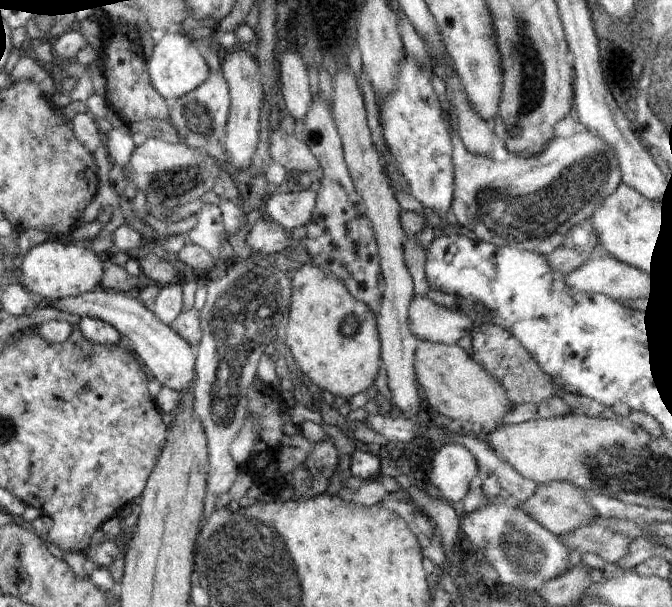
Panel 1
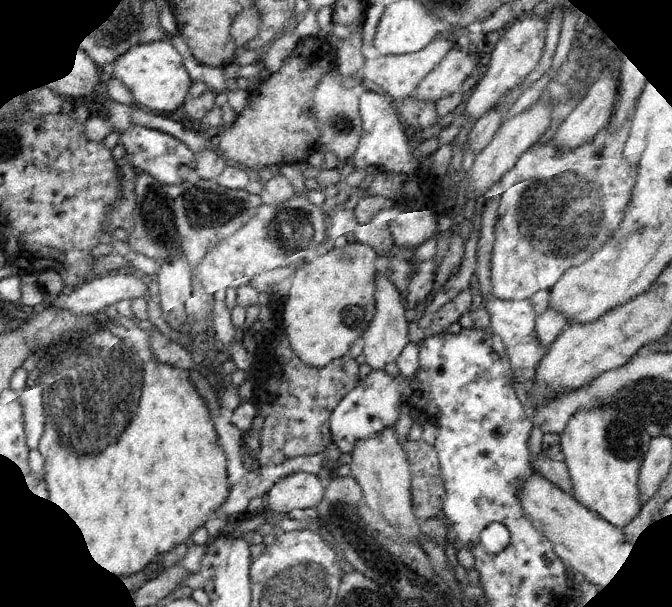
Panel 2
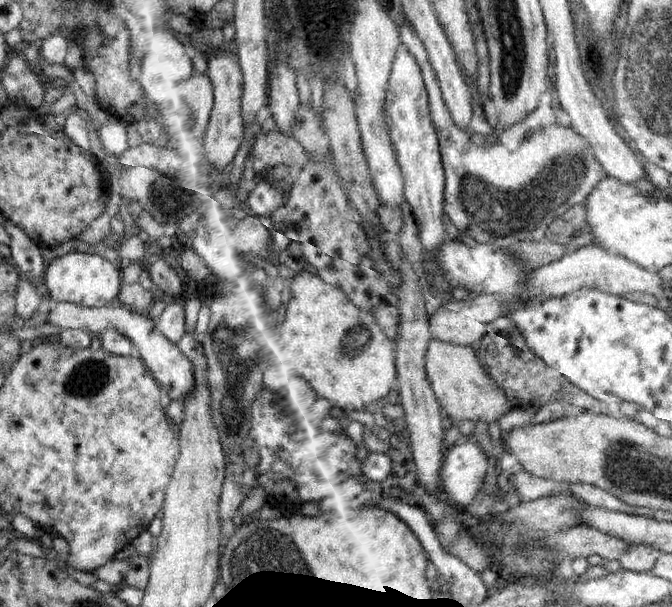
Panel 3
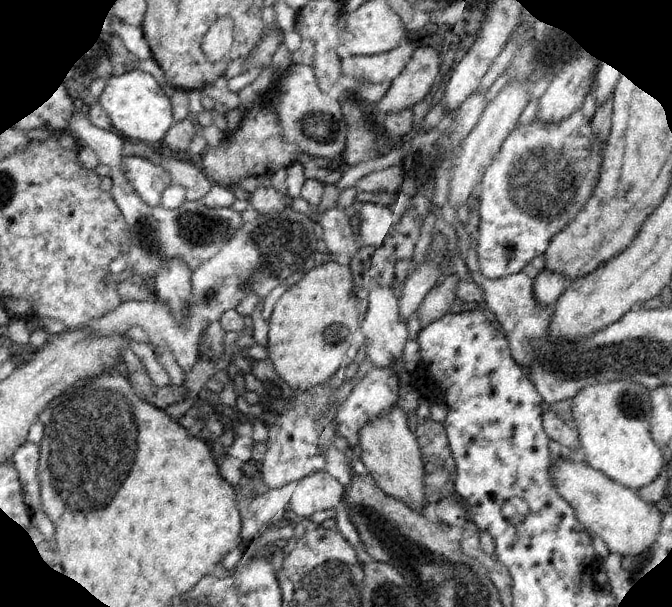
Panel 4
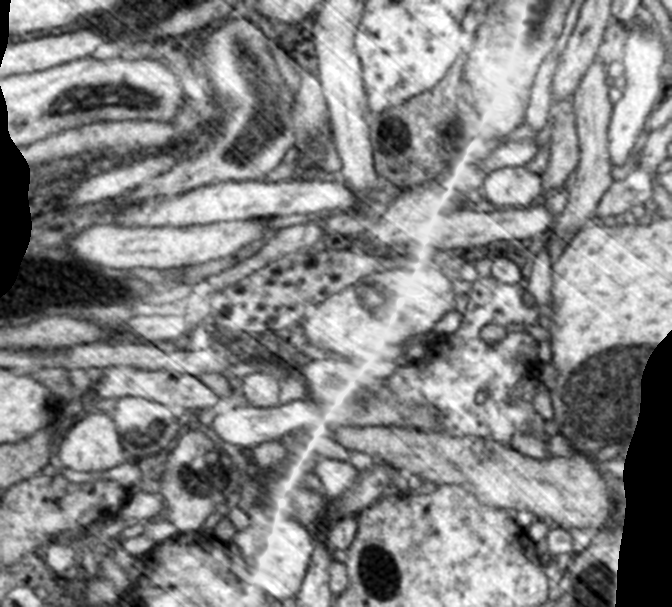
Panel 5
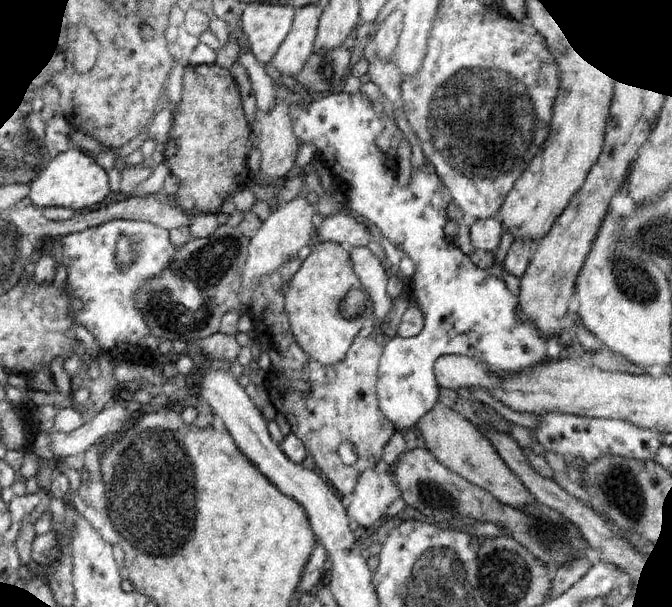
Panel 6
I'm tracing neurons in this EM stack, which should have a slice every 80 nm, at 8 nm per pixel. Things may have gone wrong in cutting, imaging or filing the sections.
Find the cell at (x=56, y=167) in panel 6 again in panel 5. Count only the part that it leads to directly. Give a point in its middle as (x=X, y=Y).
(x=281, y=550)

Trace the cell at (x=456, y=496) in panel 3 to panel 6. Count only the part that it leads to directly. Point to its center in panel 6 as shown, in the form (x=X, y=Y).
(x=375, y=491)

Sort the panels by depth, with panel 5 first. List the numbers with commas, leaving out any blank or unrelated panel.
5, 3, 1, 4, 2, 6

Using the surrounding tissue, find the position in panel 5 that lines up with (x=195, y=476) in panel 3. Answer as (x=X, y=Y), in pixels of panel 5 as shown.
(x=485, y=470)

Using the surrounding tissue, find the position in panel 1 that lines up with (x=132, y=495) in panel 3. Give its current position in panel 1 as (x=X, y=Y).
(x=113, y=477)

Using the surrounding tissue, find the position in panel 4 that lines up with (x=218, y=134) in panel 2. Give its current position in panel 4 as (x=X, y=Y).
(x=204, y=154)

